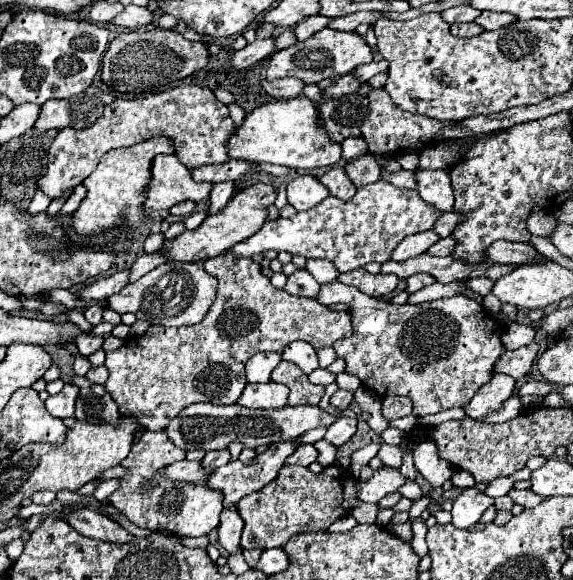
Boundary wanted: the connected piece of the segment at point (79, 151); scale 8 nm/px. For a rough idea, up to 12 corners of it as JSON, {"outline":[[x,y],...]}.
{"outline":[[211,89],[117,99],[91,127],[61,129],[51,199],[113,147],[171,137],[189,169],[229,161],[235,125]]}

